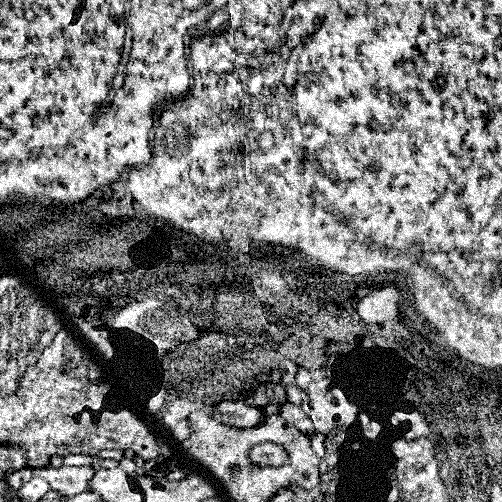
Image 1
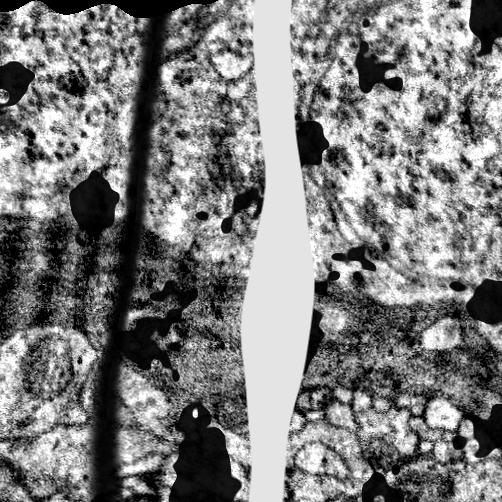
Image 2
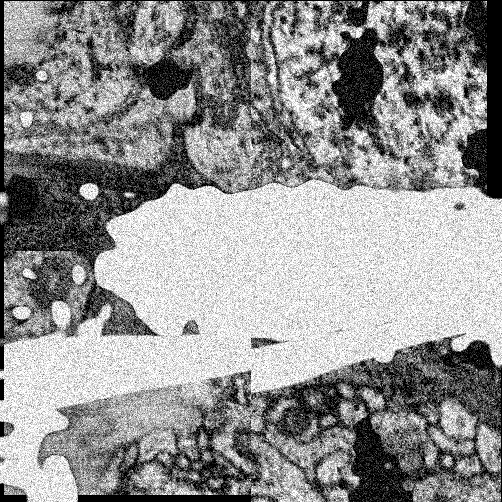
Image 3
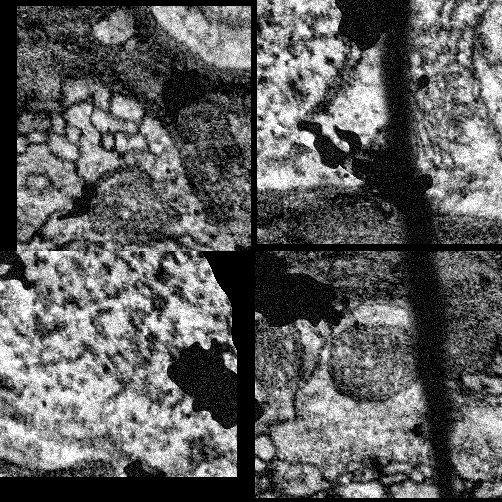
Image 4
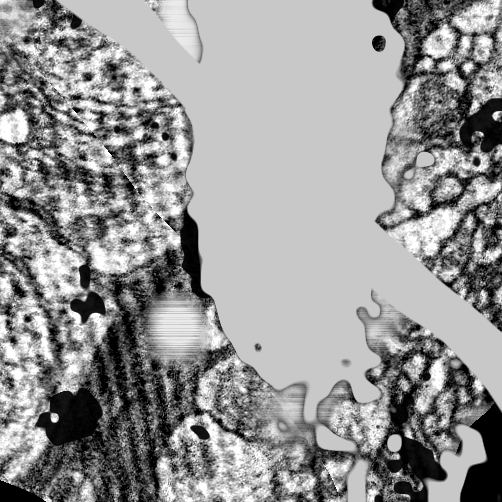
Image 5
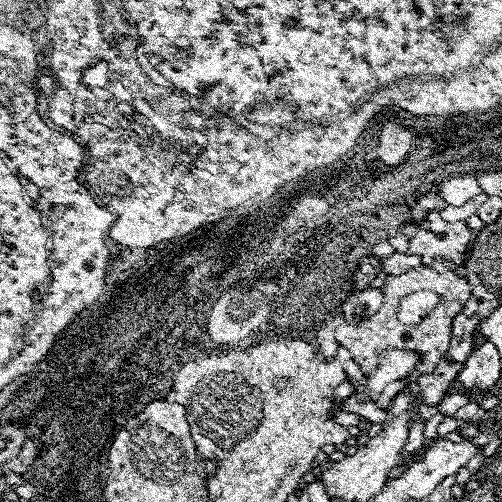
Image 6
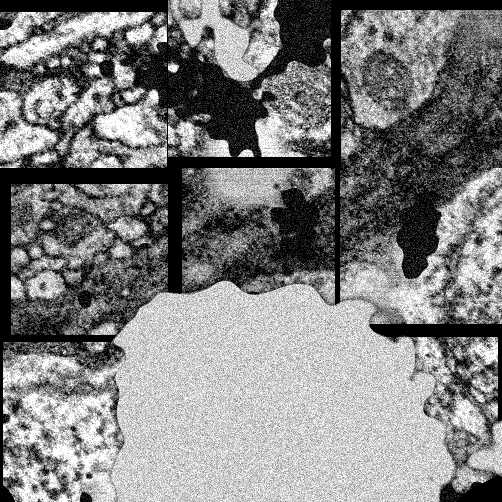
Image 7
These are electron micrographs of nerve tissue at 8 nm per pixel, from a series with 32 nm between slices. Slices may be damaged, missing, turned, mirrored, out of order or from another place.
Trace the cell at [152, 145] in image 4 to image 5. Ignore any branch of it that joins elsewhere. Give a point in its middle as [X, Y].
[483, 15]

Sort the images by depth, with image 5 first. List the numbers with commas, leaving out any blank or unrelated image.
5, 3, 7, 2, 6, 1, 4

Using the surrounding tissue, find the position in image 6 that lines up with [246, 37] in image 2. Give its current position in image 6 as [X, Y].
[83, 47]

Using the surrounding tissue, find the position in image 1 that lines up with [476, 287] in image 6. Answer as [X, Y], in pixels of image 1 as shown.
[322, 487]

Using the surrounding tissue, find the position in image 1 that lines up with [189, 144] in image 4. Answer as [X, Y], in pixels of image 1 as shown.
[440, 433]

